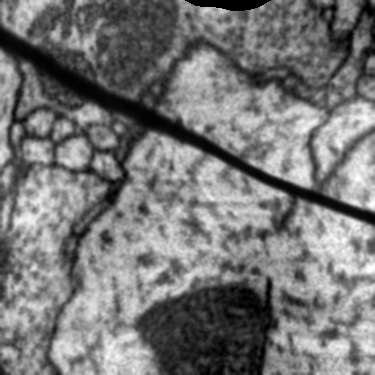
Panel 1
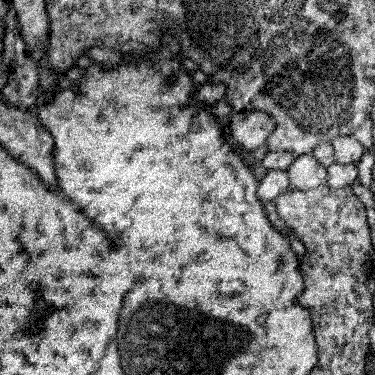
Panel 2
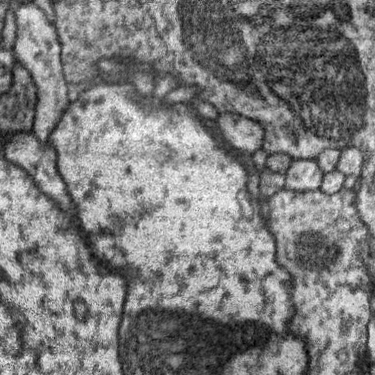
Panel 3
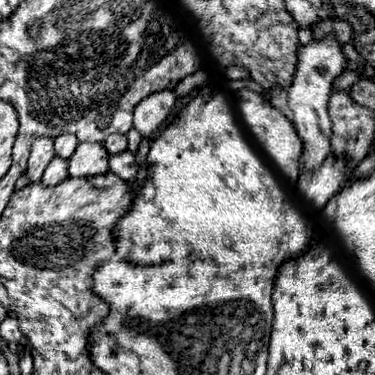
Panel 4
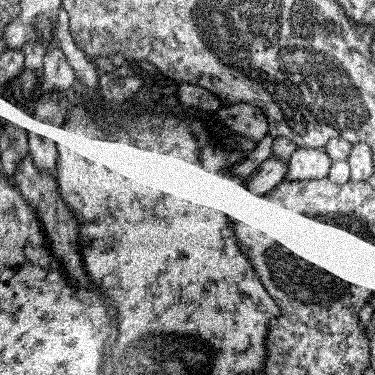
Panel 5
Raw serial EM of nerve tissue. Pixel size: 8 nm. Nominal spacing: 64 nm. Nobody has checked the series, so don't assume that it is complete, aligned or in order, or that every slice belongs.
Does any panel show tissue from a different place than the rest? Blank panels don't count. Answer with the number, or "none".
none

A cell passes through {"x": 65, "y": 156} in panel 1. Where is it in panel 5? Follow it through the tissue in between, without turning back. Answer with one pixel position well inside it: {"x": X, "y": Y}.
{"x": 313, "y": 164}

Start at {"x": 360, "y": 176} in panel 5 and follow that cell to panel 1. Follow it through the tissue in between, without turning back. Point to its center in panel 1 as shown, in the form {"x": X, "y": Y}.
{"x": 38, "y": 124}

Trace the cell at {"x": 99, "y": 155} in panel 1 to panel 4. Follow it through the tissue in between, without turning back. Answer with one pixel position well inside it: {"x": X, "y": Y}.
{"x": 125, "y": 165}

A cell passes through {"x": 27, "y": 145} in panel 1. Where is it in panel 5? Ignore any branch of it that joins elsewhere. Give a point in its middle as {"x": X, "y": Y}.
{"x": 338, "y": 173}

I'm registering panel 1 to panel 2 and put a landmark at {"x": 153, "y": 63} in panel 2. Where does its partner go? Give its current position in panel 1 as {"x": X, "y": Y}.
{"x": 210, "y": 88}

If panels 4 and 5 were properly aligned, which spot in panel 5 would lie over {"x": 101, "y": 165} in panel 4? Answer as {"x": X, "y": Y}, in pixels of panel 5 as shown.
{"x": 299, "y": 169}

